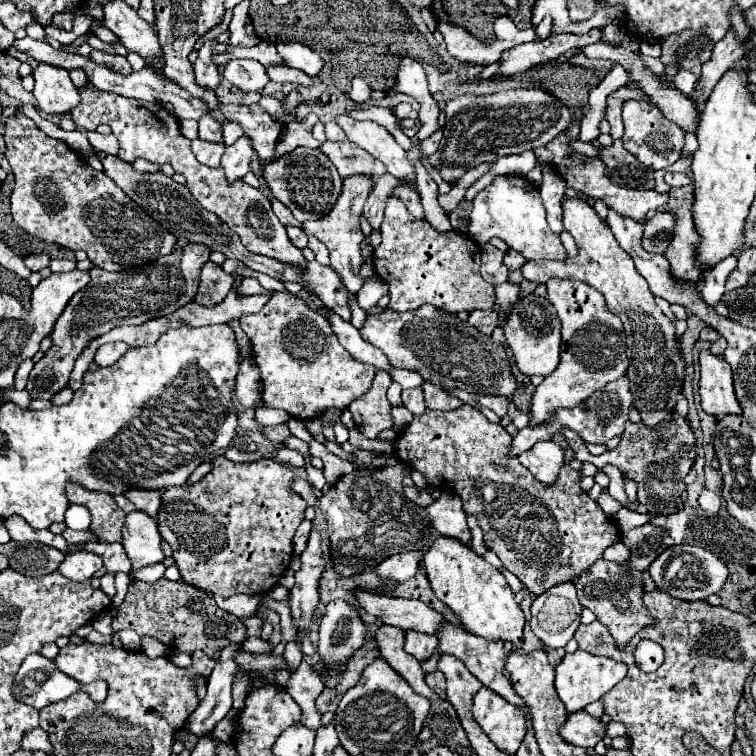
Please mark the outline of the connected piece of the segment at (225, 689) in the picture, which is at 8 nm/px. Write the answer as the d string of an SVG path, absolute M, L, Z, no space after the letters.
M230 644L222 648L220 658L208 678L208 694L190 714L186 726L196 736L204 736L214 730L232 708L232 684L240 666L236 666L236 656L242 652L242 644Z

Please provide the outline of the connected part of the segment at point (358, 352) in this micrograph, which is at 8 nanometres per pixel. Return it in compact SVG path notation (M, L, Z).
M332 314L328 318L328 322L332 324L332 330L334 334L338 336L340 344L360 362L368 362L376 368L382 368L382 370L388 370L390 368L390 362L386 362L386 356L376 348L376 346L370 346L362 336L360 332L350 324L350 322L344 322L338 314Z

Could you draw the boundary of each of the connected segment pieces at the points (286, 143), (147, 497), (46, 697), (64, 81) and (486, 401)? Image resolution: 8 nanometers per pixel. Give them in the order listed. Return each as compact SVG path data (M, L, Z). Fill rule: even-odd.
M308 114L304 120L300 122L290 122L286 124L282 138L278 140L276 146L276 154L274 156L282 156L298 146L310 146L310 148L318 148L320 142L312 136L312 126L318 122L316 114Z
M130 490L126 492L126 498L132 500L138 510L150 514L152 518L158 516L158 510L162 506L162 492L158 490Z
M30 654L16 674L12 692L16 700L40 710L52 702L70 698L70 694L76 694L80 688L82 686L74 678L56 668L52 658Z
M42 62L32 76L36 80L34 96L40 110L46 110L48 114L62 114L78 106L80 94L66 70Z
M476 396L478 398L478 402L484 406L484 408L490 408L492 412L496 412L498 416L506 416L506 412L508 412L508 404L510 404L510 400L508 398L504 398L504 396Z

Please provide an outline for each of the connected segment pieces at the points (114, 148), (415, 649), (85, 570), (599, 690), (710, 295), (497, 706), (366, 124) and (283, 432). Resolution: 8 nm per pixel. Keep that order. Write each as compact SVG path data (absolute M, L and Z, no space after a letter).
M86 132L86 136L90 138L90 142L96 150L102 150L102 152L108 152L108 154L118 154L118 140L116 140L114 134Z
M406 630L404 648L408 654L414 654L418 660L424 660L438 650L438 638L430 636L430 634L416 632L416 630Z
M72 552L66 554L62 566L58 566L58 572L74 582L84 582L92 578L94 572L102 568L102 558L92 552Z
M576 650L574 654L566 654L562 662L556 666L556 692L558 698L564 702L566 712L574 714L578 710L584 710L584 706L600 700L608 690L612 690L624 676L626 676L626 664L604 658L604 656L592 656L584 650Z
M731 255L703 274L704 282L701 295L710 307L714 307L725 293L725 284L730 272L737 266L738 258Z
M482 686L474 696L472 716L500 750L516 754L526 734L526 718L518 706Z
M346 114L336 116L334 122L346 132L350 142L366 148L372 156L376 156L392 176L414 182L414 166L408 162L406 152L398 146L394 136L384 126L372 120L360 122Z
M286 422L284 424L278 424L278 426L266 426L262 432L266 434L268 440L274 440L274 442L286 442L292 436Z

